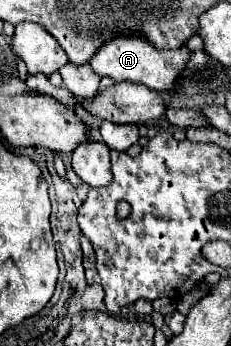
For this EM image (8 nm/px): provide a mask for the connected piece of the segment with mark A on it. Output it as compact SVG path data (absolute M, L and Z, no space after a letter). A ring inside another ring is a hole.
M121 33L103 47L97 49L95 57L89 59L89 65L99 77L111 77L113 81L131 81L143 83L157 93L171 93L177 89L177 79L189 61L189 49L179 47L173 51L159 51L141 33Z

